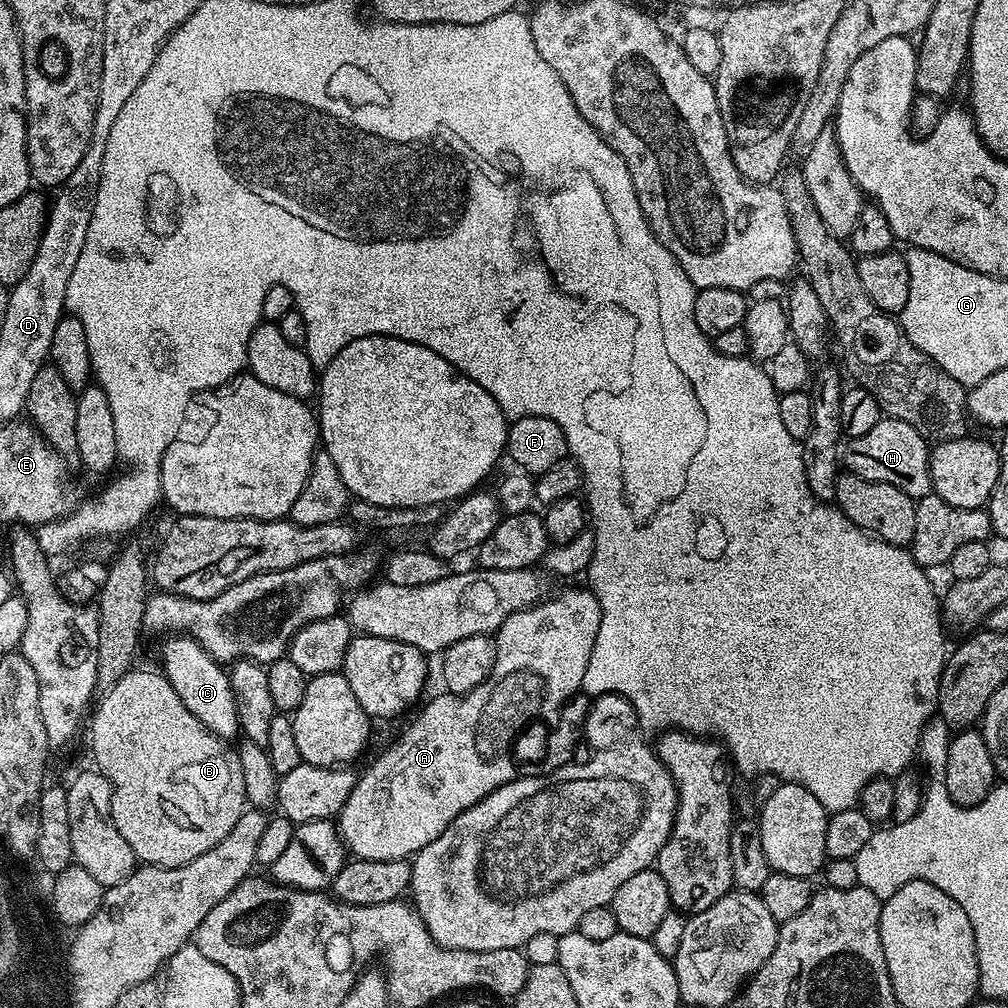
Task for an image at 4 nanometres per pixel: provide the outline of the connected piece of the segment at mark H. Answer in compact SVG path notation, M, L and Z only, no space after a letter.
M881 418L878 426L872 427L867 434L851 437L843 449L842 464L855 476L898 486L898 490L902 490L915 501L932 492L929 441L918 434L914 426L901 420Z

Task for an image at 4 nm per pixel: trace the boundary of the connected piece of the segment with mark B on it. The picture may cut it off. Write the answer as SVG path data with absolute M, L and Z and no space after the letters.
M130 671L103 695L95 701L90 716L92 756L96 759L95 771L101 772L112 787L112 817L118 834L130 842L137 861L145 865L173 868L194 862L198 854L206 854L210 846L218 846L246 810L246 786L237 749L206 730L182 706L182 698L174 694L174 686L159 671Z

